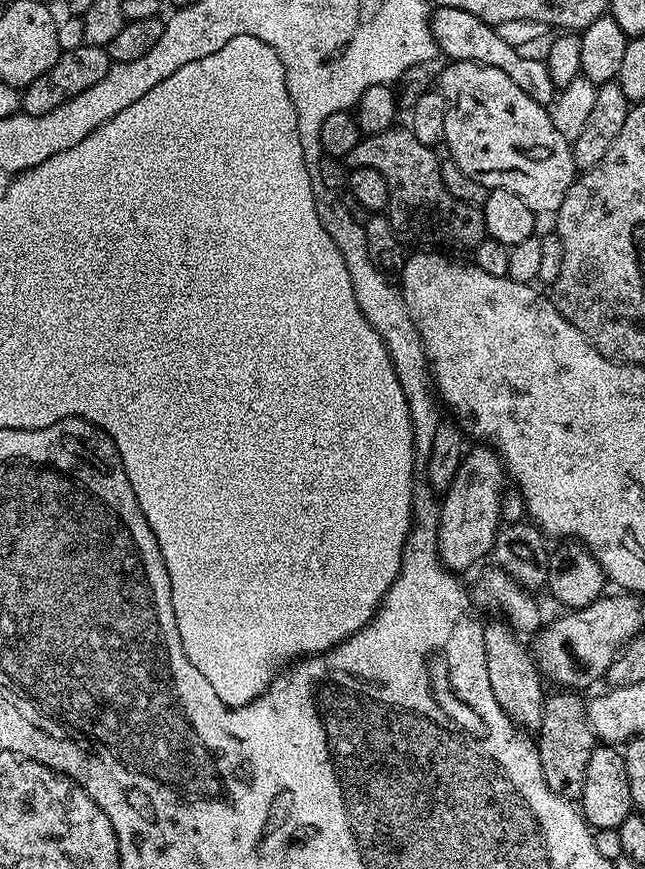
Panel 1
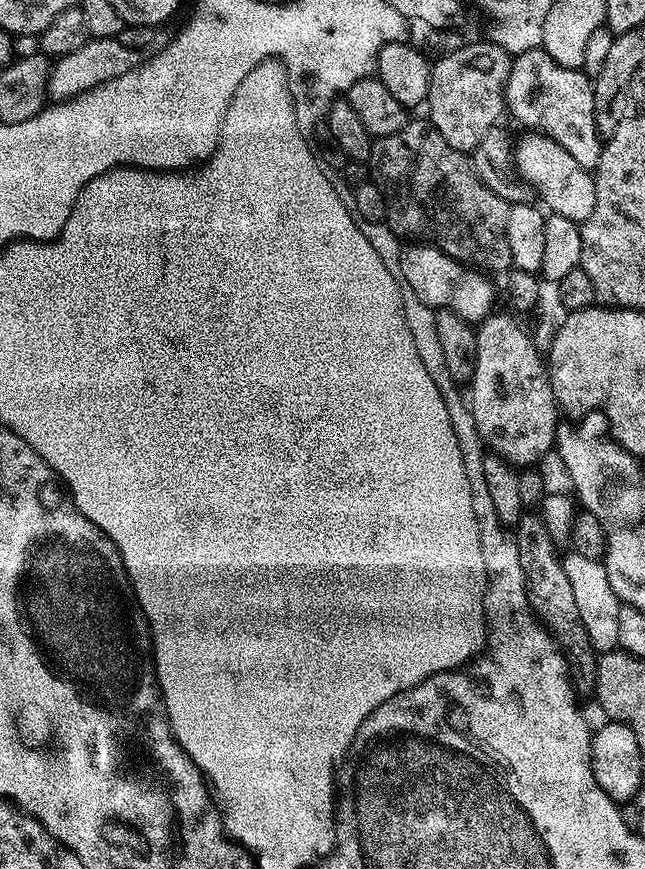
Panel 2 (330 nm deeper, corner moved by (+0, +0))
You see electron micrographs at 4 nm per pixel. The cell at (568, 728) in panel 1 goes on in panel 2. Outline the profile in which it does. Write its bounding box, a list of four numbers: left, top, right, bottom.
[514,514,597,694]

